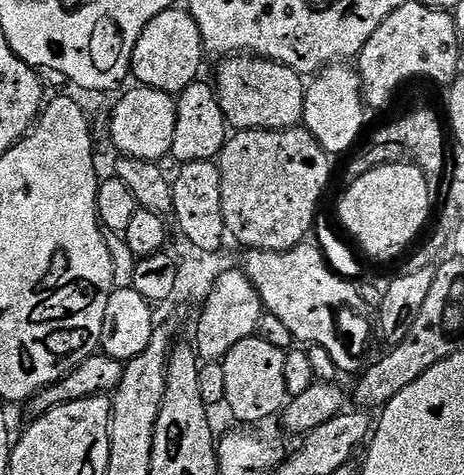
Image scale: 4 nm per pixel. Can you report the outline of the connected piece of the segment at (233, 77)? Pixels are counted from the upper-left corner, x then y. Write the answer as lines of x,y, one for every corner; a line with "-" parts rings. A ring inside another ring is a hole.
229,56
217,70
215,89
223,108
223,116
234,131
238,130
291,130
302,125
305,116
306,83
283,62
271,62
260,56

